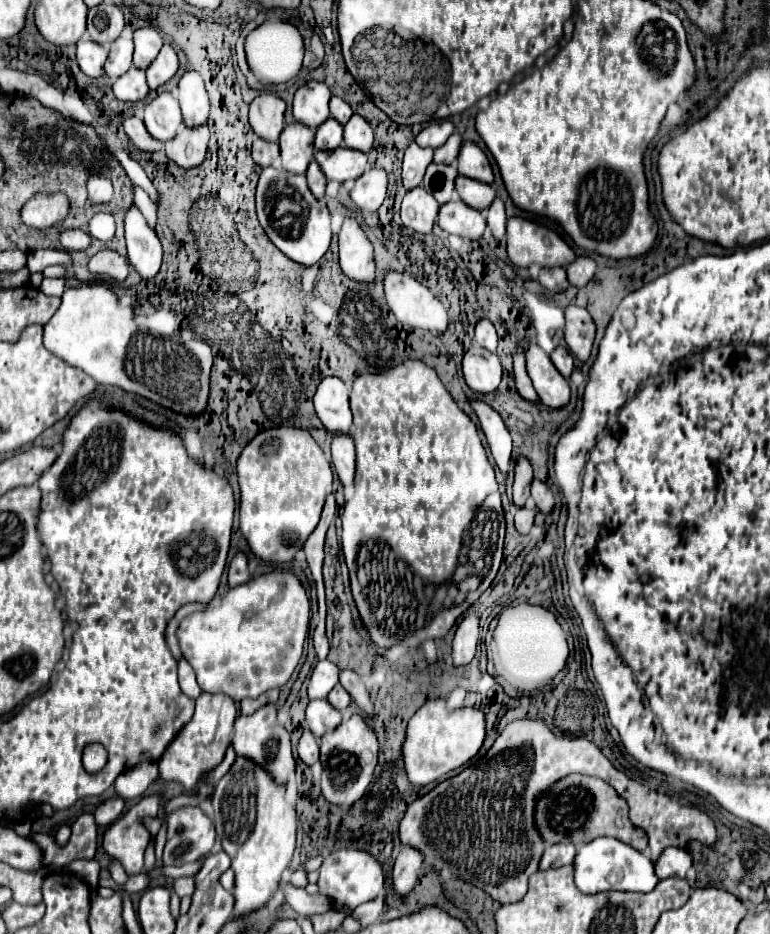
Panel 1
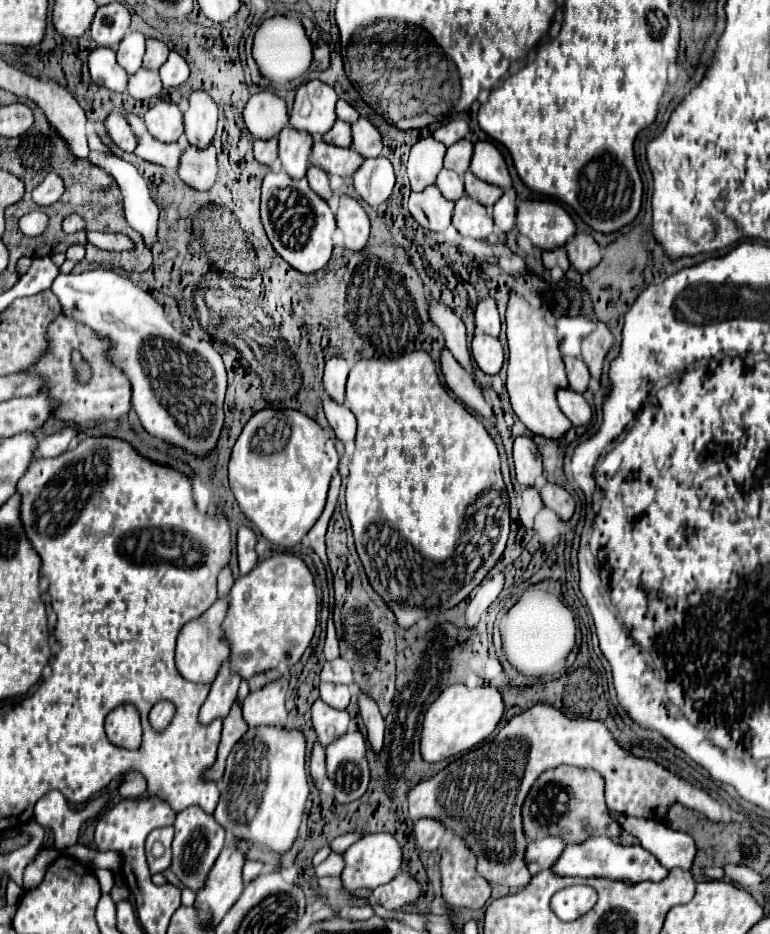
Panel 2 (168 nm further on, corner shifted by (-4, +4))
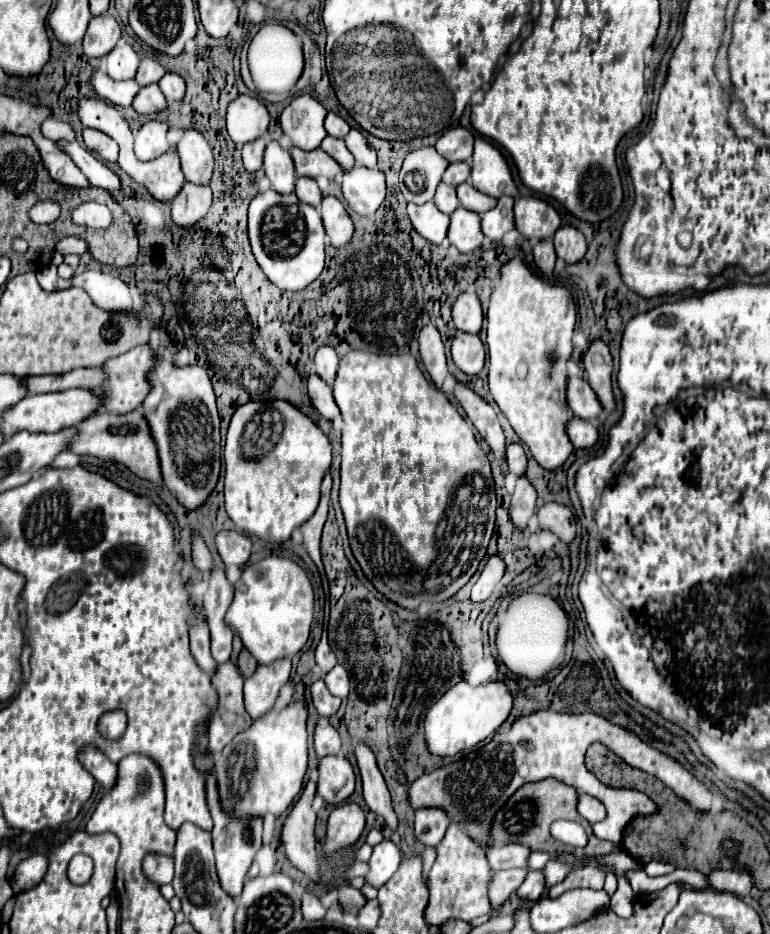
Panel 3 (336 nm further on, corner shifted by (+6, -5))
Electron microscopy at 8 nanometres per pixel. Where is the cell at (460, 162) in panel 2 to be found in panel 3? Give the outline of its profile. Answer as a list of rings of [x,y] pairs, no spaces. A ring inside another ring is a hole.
[[[458,161],[458,163],[448,165],[448,169],[442,175],[442,181],[456,187],[456,185],[464,183],[468,179],[468,175],[470,175],[470,163],[468,161]]]

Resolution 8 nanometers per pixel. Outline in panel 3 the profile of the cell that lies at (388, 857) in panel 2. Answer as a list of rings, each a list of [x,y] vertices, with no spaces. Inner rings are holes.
[[[384,839],[382,843],[374,845],[372,857],[368,861],[370,871],[364,877],[366,885],[372,885],[376,889],[382,887],[396,873],[398,865],[400,865],[400,859],[402,859],[402,853],[390,839]]]

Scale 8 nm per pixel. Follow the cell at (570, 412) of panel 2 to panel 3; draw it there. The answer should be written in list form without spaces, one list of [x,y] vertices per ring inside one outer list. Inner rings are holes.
[[[572,417],[566,423],[566,433],[572,441],[574,447],[590,447],[598,441],[598,429],[592,425],[592,421],[580,419],[580,417]]]

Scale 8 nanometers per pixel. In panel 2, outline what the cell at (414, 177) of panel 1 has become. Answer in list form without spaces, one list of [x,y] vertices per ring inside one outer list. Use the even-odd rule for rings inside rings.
[[[432,136],[418,140],[410,150],[408,160],[408,178],[414,192],[422,192],[426,186],[436,182],[438,170],[442,170],[442,160],[446,146]]]

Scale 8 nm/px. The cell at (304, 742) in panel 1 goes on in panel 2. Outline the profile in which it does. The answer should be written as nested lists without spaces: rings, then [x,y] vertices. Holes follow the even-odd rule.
[[[320,742],[314,744],[312,750],[312,758],[310,758],[310,774],[314,778],[316,786],[322,786],[324,778],[326,778],[326,760],[324,760],[324,748],[320,746]]]

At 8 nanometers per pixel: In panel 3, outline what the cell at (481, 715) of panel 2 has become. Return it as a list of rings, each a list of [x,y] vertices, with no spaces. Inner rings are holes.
[[[458,683],[448,689],[428,711],[424,721],[426,747],[436,757],[456,755],[466,751],[488,735],[492,735],[508,717],[512,709],[512,695],[504,683],[488,683],[480,687],[470,687],[468,683]]]

